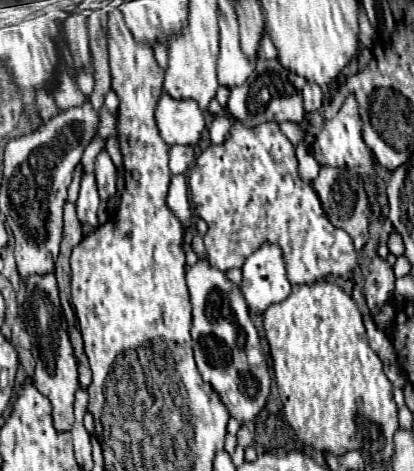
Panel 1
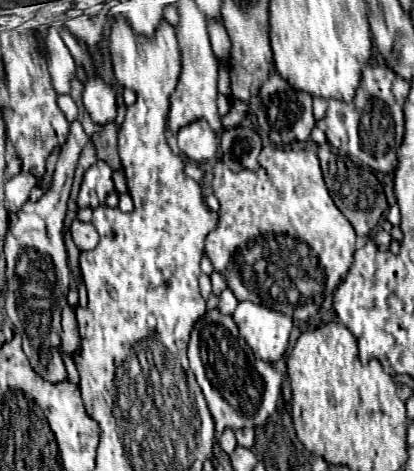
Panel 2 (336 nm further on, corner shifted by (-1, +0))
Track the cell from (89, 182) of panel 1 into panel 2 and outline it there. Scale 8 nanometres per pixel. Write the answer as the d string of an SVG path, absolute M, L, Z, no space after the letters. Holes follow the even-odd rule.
M74 219L70 229L72 229L72 239L80 251L90 251L98 245L98 231L94 229L92 223L84 223L84 221Z

